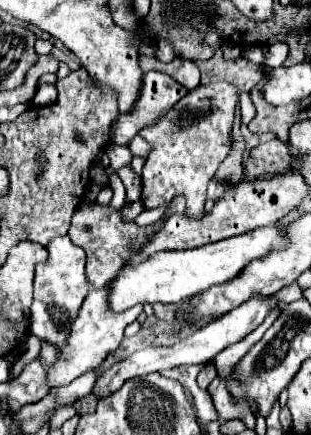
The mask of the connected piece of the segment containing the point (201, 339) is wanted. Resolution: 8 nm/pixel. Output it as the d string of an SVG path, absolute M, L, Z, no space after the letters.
M275 296L249 298L247 302L243 302L241 306L237 306L235 310L227 312L227 314L221 316L219 320L215 320L215 322L203 326L201 330L197 330L195 334L183 338L181 342L177 342L177 344L173 344L173 346L155 346L155 348L153 348L153 346L147 346L147 348L143 348L143 350L137 350L135 354L131 354L131 356L125 358L125 360L115 362L111 368L107 368L107 370L99 376L99 380L97 380L95 388L93 388L93 392L95 392L99 398L105 398L105 396L109 396L111 392L119 390L125 380L135 378L135 376L143 376L143 374L151 374L151 372L161 372L161 370L165 370L165 368L175 368L175 366L181 366L181 364L207 364L207 362L211 362L213 356L219 354L223 348L227 348L227 346L231 346L231 344L243 340L247 334L251 334L259 324L263 324L263 320L269 316L269 312L275 310L275 308L279 308L279 306L281 306L281 302L279 302Z

